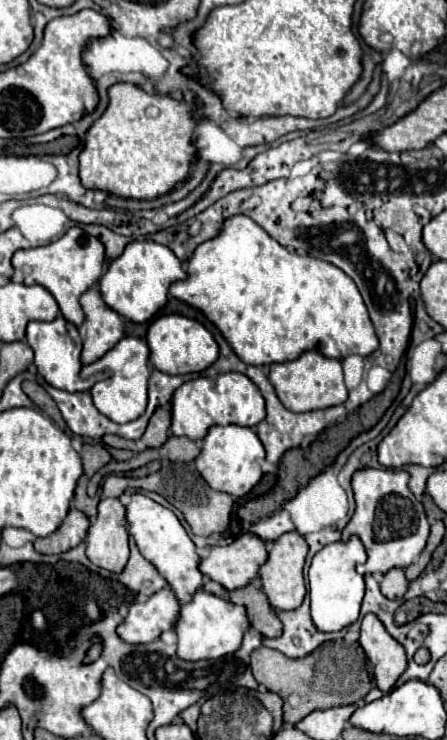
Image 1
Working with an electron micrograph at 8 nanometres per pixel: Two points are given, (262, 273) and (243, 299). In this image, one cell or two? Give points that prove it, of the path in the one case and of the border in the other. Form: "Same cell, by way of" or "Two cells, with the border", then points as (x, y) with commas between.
Same cell, by way of (257, 289)

